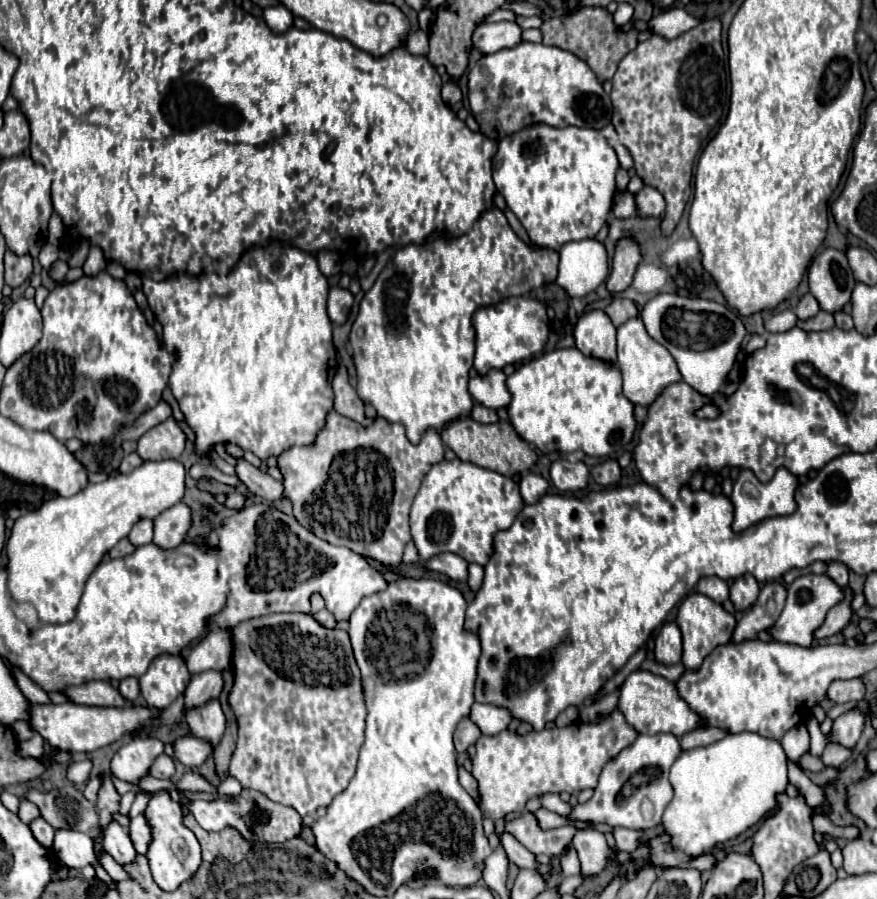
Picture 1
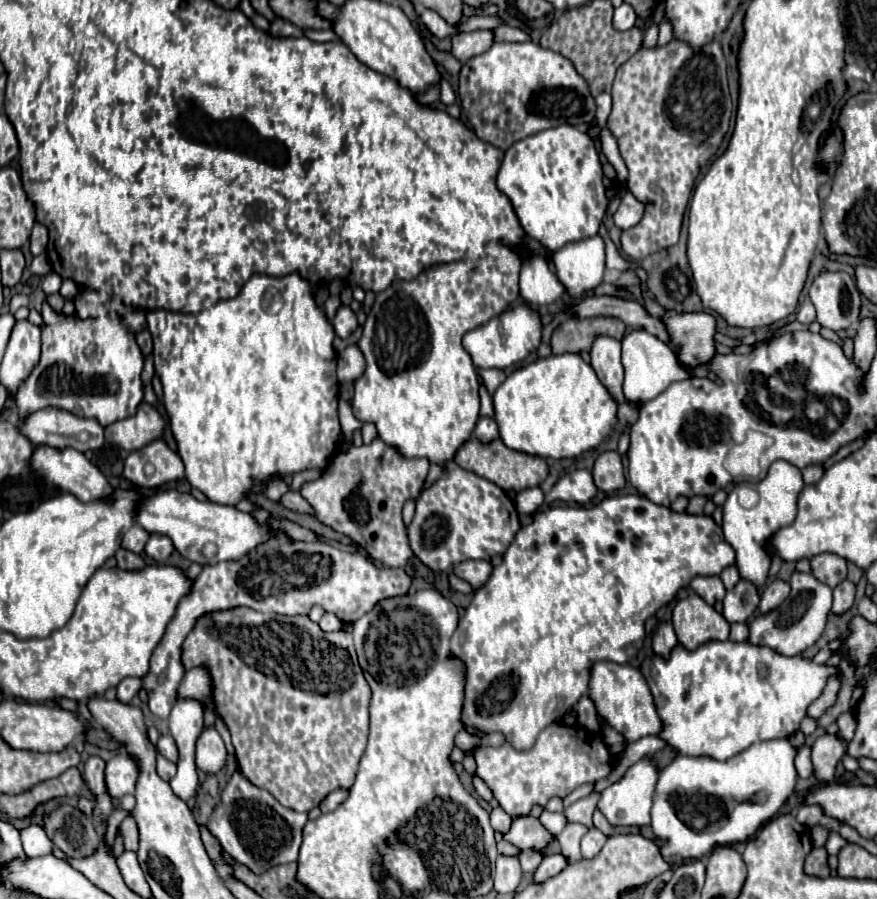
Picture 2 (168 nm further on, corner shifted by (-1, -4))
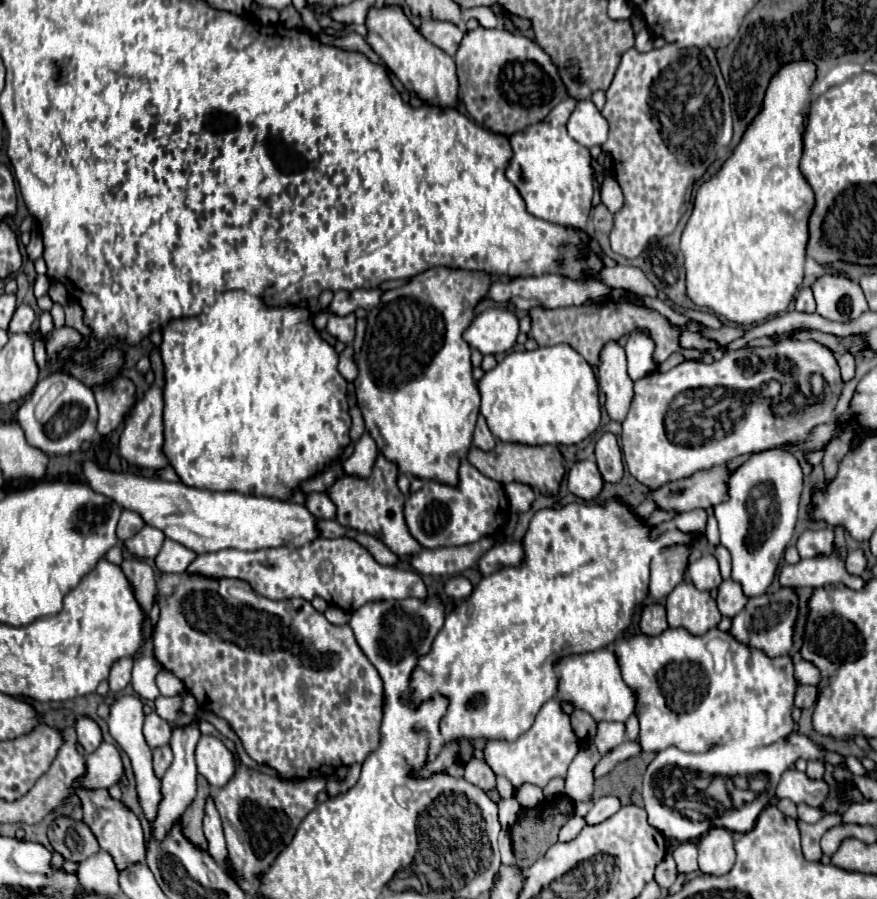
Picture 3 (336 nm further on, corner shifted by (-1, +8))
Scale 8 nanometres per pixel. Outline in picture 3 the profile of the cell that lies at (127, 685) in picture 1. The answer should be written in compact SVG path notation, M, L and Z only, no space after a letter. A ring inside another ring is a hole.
M122 658L112 666L110 678L108 678L112 694L122 692L130 684L130 674L132 674L132 658Z

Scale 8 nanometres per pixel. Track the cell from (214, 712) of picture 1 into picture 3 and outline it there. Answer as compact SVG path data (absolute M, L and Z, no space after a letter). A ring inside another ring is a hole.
M200 736L200 742L196 746L196 766L198 772L208 778L212 788L222 788L236 772L234 756L224 746L220 736Z

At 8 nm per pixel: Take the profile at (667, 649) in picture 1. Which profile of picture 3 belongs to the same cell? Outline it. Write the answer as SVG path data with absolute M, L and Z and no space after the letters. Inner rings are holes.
M650 604L642 610L642 618L640 618L640 630L646 636L658 636L660 632L664 632L668 628L668 620L666 620L666 610L660 604Z

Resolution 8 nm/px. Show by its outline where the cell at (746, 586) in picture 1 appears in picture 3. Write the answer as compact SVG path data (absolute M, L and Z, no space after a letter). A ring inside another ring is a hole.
M724 580L718 588L718 608L722 612L722 616L730 616L734 618L738 612L744 610L748 596L744 594L742 586L734 580Z

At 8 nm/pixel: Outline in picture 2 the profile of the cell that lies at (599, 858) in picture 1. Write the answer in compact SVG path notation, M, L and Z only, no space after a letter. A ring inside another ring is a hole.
M590 828L580 842L582 856L584 858L594 858L600 852L600 848L604 846L604 842L606 842L606 836L598 828Z

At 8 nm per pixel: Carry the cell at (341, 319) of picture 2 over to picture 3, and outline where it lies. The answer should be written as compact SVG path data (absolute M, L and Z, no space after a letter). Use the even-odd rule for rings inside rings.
M332 314L326 328L340 342L350 344L354 340L354 326L356 326L356 316L354 314L348 314L348 316L336 316L336 314Z

